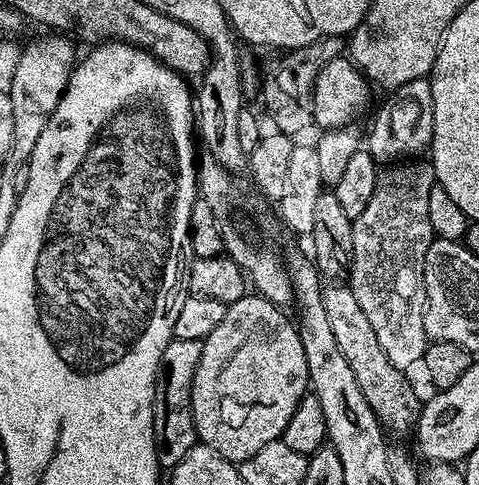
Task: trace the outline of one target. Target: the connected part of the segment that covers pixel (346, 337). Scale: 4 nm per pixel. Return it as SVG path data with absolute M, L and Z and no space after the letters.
M327 284L322 287L325 304L325 316L329 316L329 328L337 340L337 348L345 355L345 361L353 376L357 379L357 388L369 400L369 408L379 417L379 424L395 436L410 435L419 421L421 398L415 395L413 387L407 383L408 375L393 366L389 356L381 352L381 344L377 344L377 336L373 336L373 328L369 328L369 320L357 304L357 296L353 296L350 285Z

